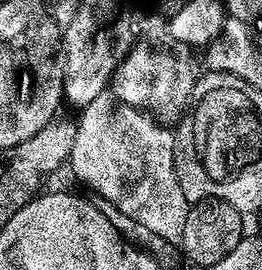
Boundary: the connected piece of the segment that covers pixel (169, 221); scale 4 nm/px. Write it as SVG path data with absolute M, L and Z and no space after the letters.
M104 94L93 98L78 113L77 138L73 142L69 169L87 188L96 192L99 200L111 203L121 214L133 218L138 225L145 226L160 241L178 242L181 230L185 230L185 218L189 201L181 190L175 174L175 161L171 158L173 136L159 124L154 124L150 115L134 110L124 110L114 96Z

